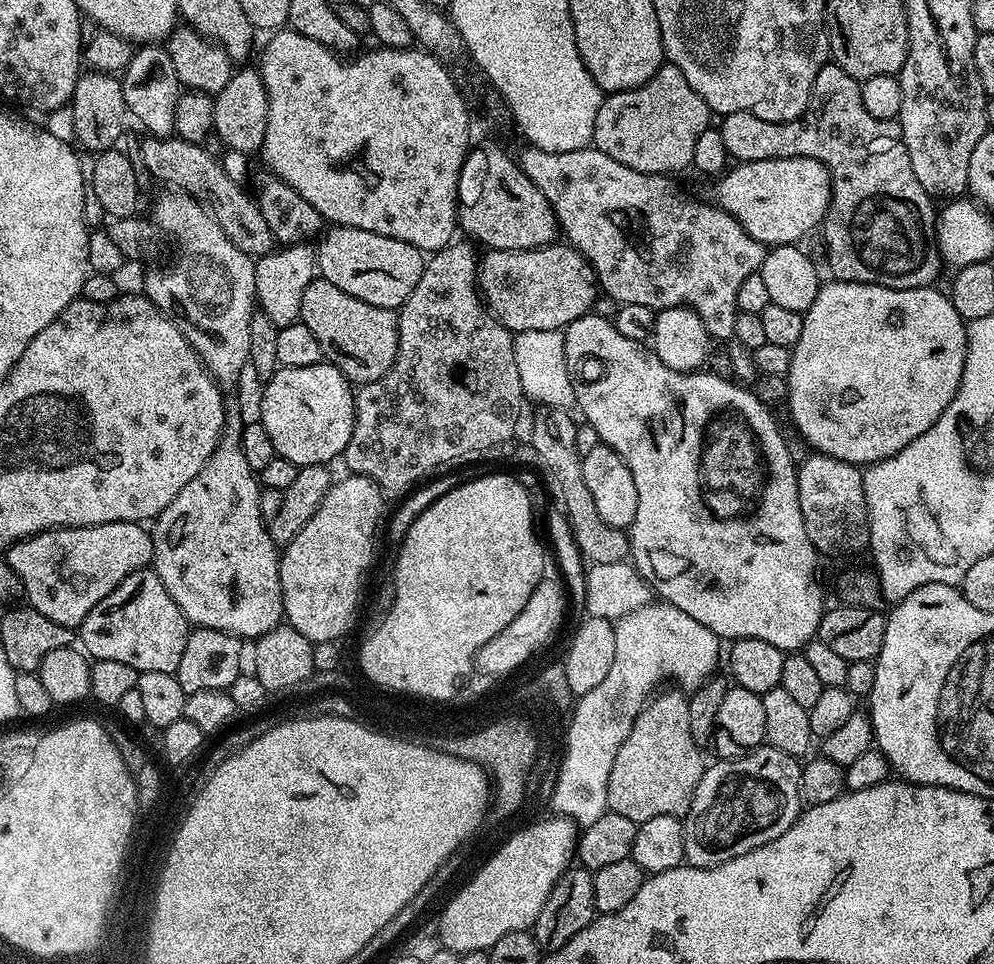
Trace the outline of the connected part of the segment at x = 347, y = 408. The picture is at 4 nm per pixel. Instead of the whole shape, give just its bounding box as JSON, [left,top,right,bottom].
[260,362,356,466]

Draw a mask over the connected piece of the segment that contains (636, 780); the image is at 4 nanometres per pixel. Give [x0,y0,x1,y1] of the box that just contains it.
[608,691,706,825]

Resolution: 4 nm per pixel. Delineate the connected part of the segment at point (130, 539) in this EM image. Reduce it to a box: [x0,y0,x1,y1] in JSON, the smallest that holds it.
[6,522,152,630]

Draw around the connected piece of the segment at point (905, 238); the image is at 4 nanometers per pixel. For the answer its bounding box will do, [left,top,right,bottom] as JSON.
[718,62,942,288]

